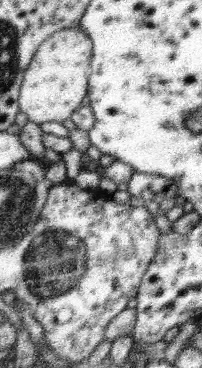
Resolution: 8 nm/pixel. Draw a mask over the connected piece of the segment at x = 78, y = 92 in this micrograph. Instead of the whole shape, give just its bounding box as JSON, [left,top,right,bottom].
[21,28,95,124]

